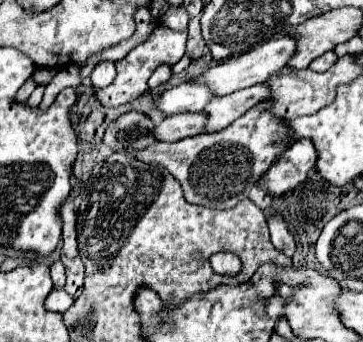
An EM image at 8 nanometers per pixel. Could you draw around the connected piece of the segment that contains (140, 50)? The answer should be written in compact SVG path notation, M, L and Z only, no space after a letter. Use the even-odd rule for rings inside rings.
M157 25L155 31L151 33L151 37L141 43L139 47L135 47L125 59L117 61L117 77L115 81L105 87L105 89L95 89L95 95L97 99L105 105L105 107L117 107L117 105L123 105L135 97L139 97L145 89L147 89L147 79L151 77L151 71L161 65L161 63L177 63L183 55L185 55L185 39L187 39L187 33L177 33L173 29L167 29L163 25ZM173 59L173 61L169 61Z

